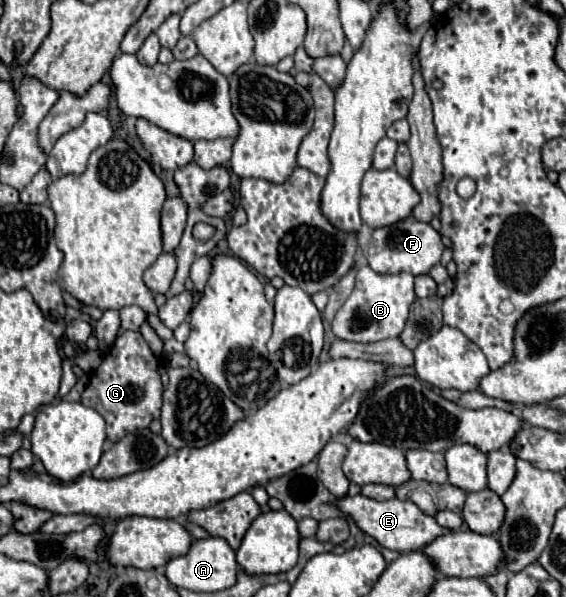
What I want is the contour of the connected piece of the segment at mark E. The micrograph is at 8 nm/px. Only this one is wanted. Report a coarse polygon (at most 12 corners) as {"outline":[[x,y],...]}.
{"outline":[[363,495],[335,507],[393,551],[419,551],[449,529],[415,503]]}

